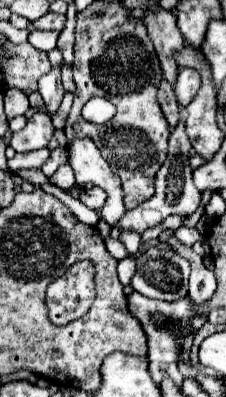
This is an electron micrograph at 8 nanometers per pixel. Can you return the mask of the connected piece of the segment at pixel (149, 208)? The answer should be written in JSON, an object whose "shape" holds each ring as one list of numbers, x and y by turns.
{"shape":[[180,120,176,124,176,128,172,130,172,134,170,134,168,158,166,158,166,162,162,164,162,168,156,174,156,194,152,196,152,200,136,206,134,210,128,210,124,214,124,220,120,220,120,224,118,224,120,230,134,230,134,232,142,234,146,228,158,226,160,222,164,222,172,214,188,216,188,214,196,212,196,208,200,204,200,192,192,182,192,172,194,170,190,168,190,150,192,150,190,138,188,138,188,134,184,130,184,120]]}

